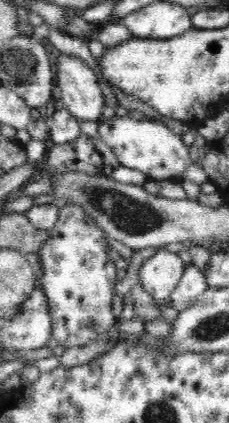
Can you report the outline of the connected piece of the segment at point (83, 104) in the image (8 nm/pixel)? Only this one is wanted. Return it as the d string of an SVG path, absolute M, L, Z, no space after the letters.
M59 53L58 61L54 63L55 86L60 89L62 102L77 120L93 121L100 125L103 122L102 112L105 105L102 89L98 85L96 73L92 71L80 57Z

